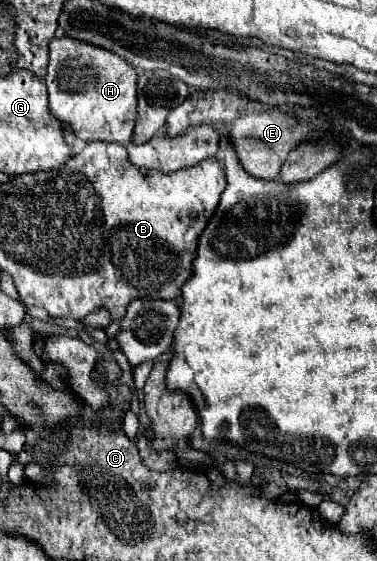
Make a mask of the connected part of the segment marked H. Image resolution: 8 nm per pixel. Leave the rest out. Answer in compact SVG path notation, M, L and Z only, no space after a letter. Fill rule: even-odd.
M71 37L53 39L49 45L45 83L49 91L51 115L71 127L77 139L85 143L103 141L129 145L137 117L137 73L127 61L107 49L93 47Z

